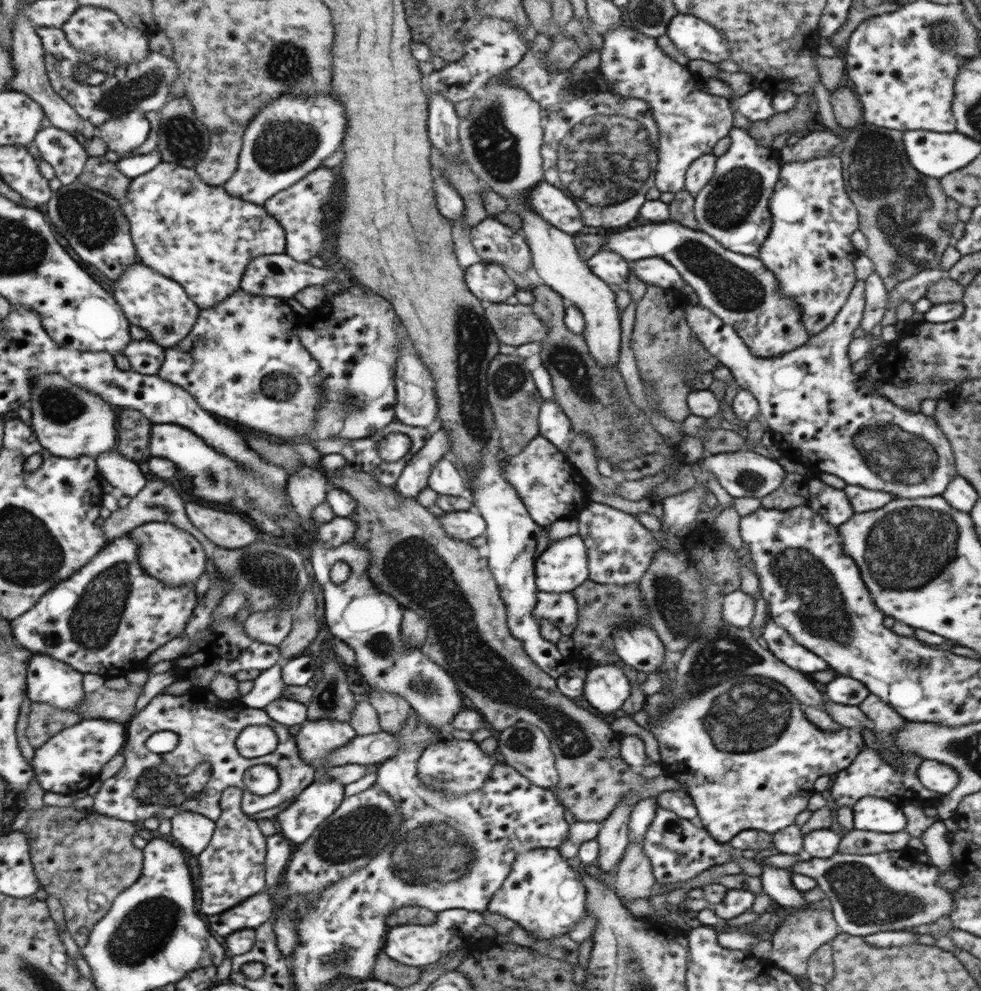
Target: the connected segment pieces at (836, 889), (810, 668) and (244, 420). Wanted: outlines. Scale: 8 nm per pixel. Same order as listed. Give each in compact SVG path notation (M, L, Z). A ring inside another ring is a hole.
M911 847L900 850L881 852L880 854L842 854L836 853L830 858L811 857L808 860L799 860L788 868L792 873L817 880L817 885L824 890L832 904L832 914L841 933L866 938L880 932L902 931L912 927L936 922L953 911L953 894L950 889L938 884L940 872L930 862L930 857L924 851Z
M768 620L763 628L764 640L766 640L766 648L770 648L770 652L778 658L778 660L788 664L793 670L800 672L808 672L810 677L815 672L824 672L829 665L822 660L820 656L808 652L804 646L796 644L790 635L779 624Z
M240 288L216 307L200 310L198 323L192 327L190 334L186 335L175 347L165 348L165 359L158 376L163 377L165 381L171 381L172 384L180 385L180 388L187 389L194 395L198 403L219 421L229 421L246 430L264 432L264 435L286 442L309 442L309 430L315 427L317 408L321 406L319 397L322 396L319 396L319 390L321 390L321 382L324 380L317 360L300 342L299 330L302 318L291 310L287 301L284 297L253 295Z

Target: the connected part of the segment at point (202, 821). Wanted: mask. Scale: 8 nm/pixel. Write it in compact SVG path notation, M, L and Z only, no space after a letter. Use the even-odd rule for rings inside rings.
M190 810L171 818L172 838L195 856L208 847L214 836L215 827L215 821Z

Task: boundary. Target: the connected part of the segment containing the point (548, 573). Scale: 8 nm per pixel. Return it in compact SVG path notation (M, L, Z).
M578 534L555 540L535 560L535 583L542 592L572 592L589 578L587 548Z

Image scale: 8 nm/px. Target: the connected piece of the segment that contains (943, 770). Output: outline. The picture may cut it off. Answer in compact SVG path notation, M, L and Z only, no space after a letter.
M923 759L917 777L927 790L943 796L952 793L961 780L954 767L934 759Z

